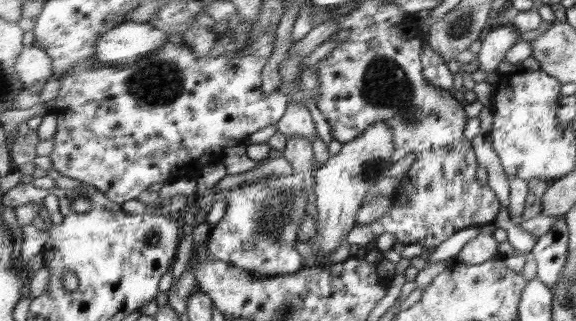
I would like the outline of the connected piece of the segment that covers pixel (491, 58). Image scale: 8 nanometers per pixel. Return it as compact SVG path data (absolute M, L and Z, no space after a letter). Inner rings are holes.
M504 26L490 27L481 39L481 50L476 54L481 72L496 72L497 66L504 60L507 51L517 43L520 34L513 28Z

